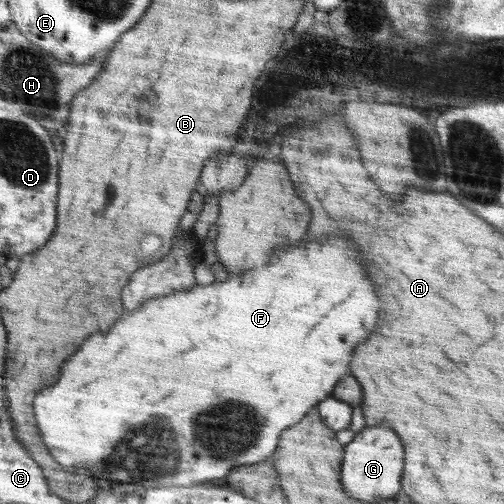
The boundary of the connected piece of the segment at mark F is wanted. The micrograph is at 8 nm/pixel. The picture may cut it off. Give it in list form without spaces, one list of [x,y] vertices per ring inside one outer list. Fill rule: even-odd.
[[[328,238],[324,242],[320,240],[320,242],[302,242],[296,246],[282,246],[278,252],[270,254],[262,267],[229,276],[224,282],[196,284],[182,291],[150,298],[146,303],[142,303],[140,308],[136,308],[136,312],[128,312],[124,318],[120,318],[116,322],[116,328],[112,328],[112,332],[108,332],[106,336],[92,336],[92,340],[88,340],[88,346],[84,344],[84,352],[80,352],[80,356],[74,356],[72,360],[68,360],[68,364],[64,364],[64,376],[60,376],[56,388],[46,388],[40,394],[40,400],[36,400],[36,416],[40,416],[40,428],[44,428],[44,434],[40,435],[48,442],[48,450],[52,448],[52,456],[56,456],[56,460],[60,460],[60,464],[64,466],[90,466],[96,483],[100,483],[104,493],[112,492],[118,501],[131,492],[166,486],[192,486],[206,480],[226,478],[234,466],[238,468],[266,460],[266,456],[270,456],[278,448],[282,430],[300,422],[308,410],[331,396],[336,384],[350,372],[348,364],[352,360],[354,348],[374,332],[380,302],[372,288],[372,280],[366,278],[364,270],[366,268],[358,254],[358,246],[352,240]],[[306,266],[316,274],[312,276],[314,280],[310,282],[328,282],[328,284],[304,284],[308,282],[304,278]],[[202,428],[204,428],[204,454],[202,450],[190,450],[190,440],[200,442],[202,448]]]

